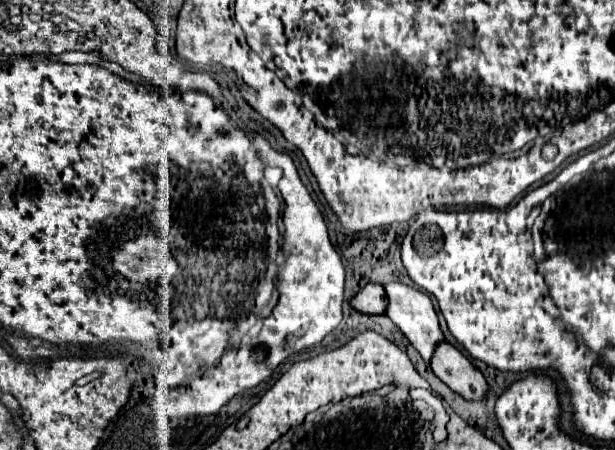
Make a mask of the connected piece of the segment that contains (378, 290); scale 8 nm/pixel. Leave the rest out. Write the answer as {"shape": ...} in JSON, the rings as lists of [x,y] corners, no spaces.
{"shape":[[[367,284],[353,300],[353,308],[363,314],[385,314],[387,296],[381,284]]]}

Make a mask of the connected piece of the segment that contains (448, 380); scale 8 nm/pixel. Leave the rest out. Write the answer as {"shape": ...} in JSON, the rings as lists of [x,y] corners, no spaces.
{"shape":[[[443,342],[435,350],[431,368],[441,382],[465,400],[483,400],[489,394],[489,384],[483,374],[449,342]]]}

